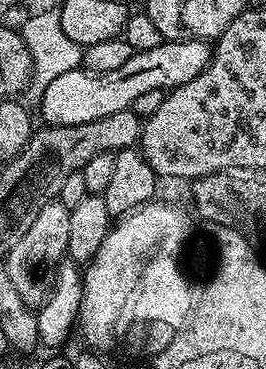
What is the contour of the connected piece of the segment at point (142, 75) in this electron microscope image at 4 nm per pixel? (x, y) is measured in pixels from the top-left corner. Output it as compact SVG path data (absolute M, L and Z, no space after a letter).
M179 39L162 41L157 48L146 51L134 51L119 69L104 73L78 69L63 73L55 77L39 96L41 115L51 127L87 125L87 121L99 121L99 117L111 117L111 113L130 110L139 93L148 93L151 89L165 91L191 81L191 77L199 77L212 58L213 47L206 40Z

